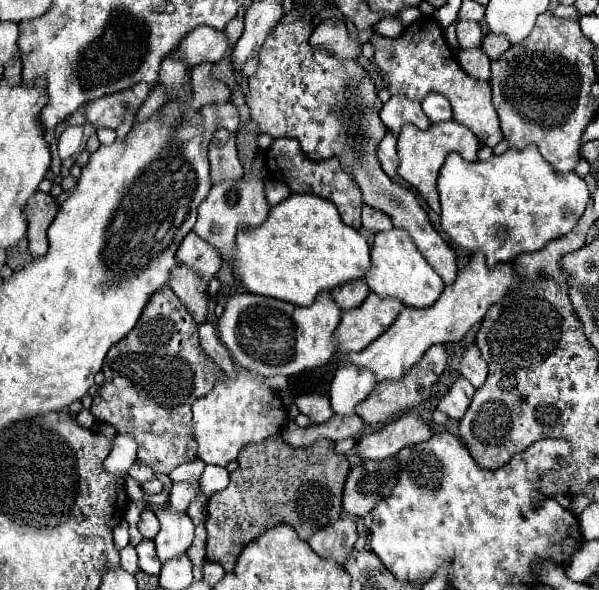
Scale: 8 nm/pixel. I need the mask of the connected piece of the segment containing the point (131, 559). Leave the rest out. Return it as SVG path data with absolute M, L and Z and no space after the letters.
M125 546L119 554L121 554L121 568L123 568L123 570L127 570L127 572L131 572L131 574L135 574L135 572L139 570L139 566L137 566L137 552L135 552L135 548Z

